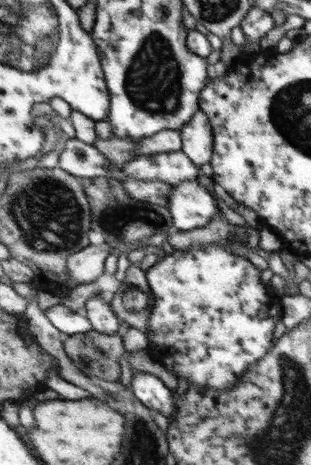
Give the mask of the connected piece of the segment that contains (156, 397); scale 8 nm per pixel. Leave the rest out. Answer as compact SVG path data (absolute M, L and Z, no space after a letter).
M136 371L131 382L133 396L142 402L150 411L160 412L168 419L176 417L176 406L173 402L173 390L154 374L144 371Z

